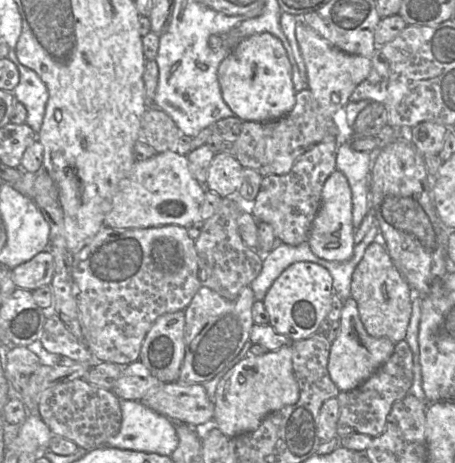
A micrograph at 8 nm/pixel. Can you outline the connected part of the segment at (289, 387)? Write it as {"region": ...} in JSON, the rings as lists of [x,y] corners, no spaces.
{"region":[[[291,345],[257,356],[249,351],[219,382],[212,423],[229,438],[237,437],[255,431],[270,413],[294,405],[298,399],[299,387],[292,365]]]}

